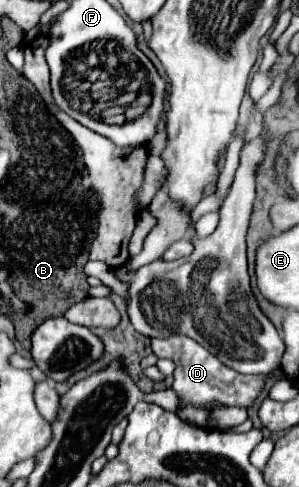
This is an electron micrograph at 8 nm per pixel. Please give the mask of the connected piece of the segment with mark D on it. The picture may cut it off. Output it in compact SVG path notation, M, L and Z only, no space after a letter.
M169 335L165 339L155 337L151 339L151 349L157 357L169 357L175 361L175 373L173 373L173 389L175 393L195 405L195 407L205 407L205 403L211 401L219 401L227 407L231 405L239 405L239 407L249 407L255 397L259 395L267 375L263 377L255 377L255 375L241 375L235 369L223 365L215 355L211 355L205 347L201 347L197 341L185 337L185 335Z

